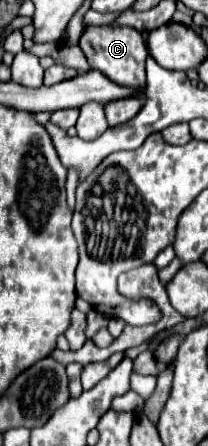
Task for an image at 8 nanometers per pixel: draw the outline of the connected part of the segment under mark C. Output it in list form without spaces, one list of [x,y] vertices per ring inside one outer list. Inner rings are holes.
[[[86,26],[84,34],[80,38],[80,48],[88,58],[90,68],[100,70],[104,76],[108,76],[112,82],[132,88],[132,92],[144,92],[146,90],[146,58],[148,58],[148,48],[142,38],[142,34],[134,28],[128,26]]]

